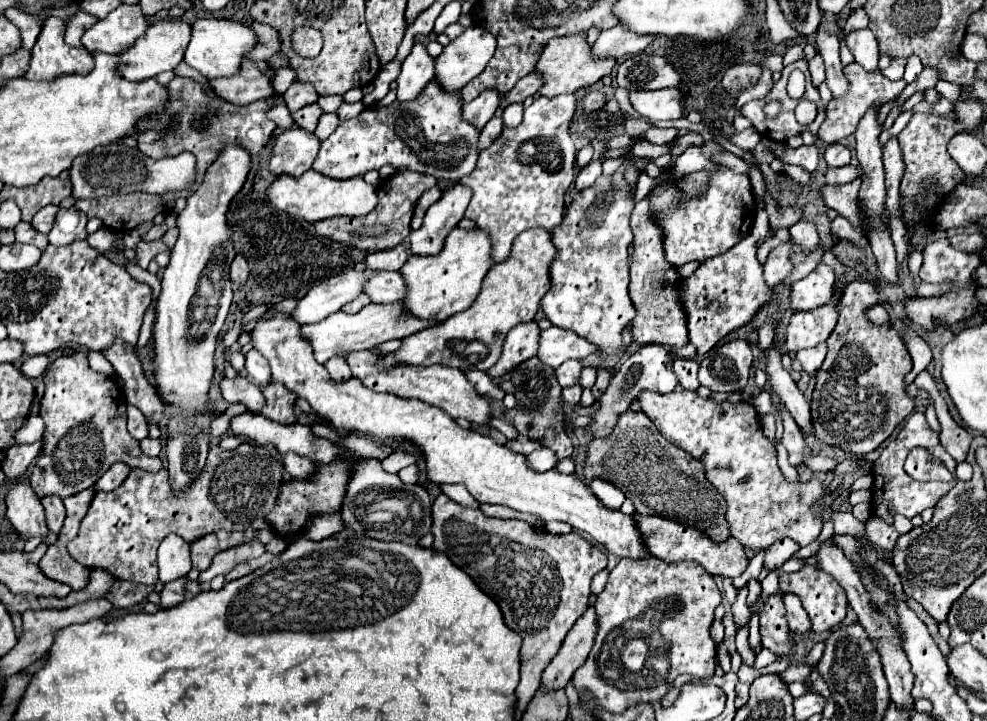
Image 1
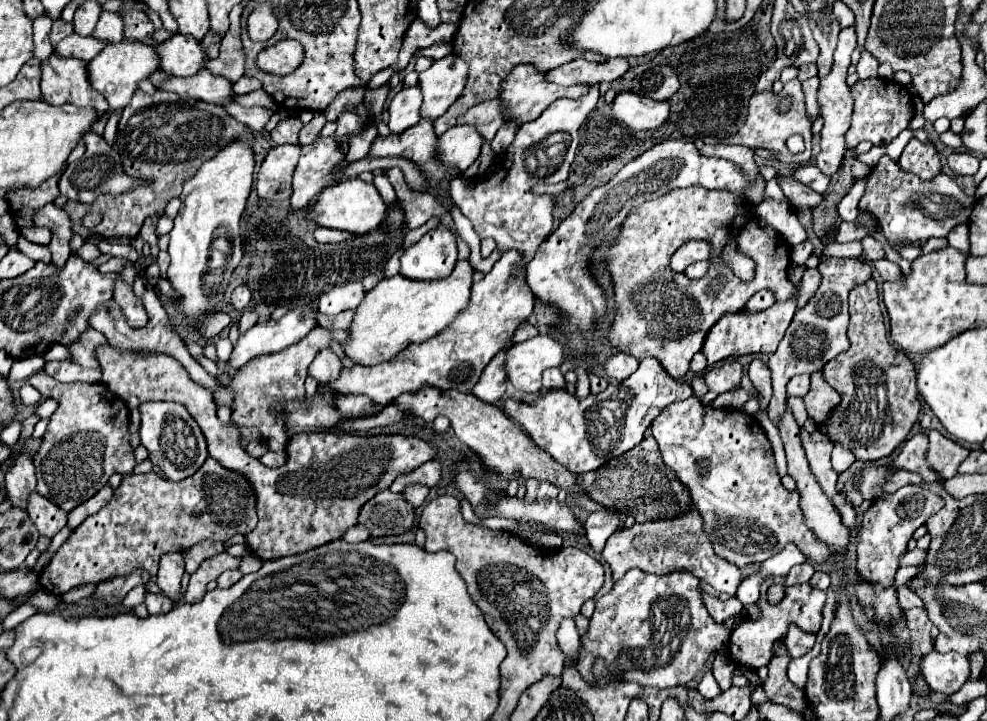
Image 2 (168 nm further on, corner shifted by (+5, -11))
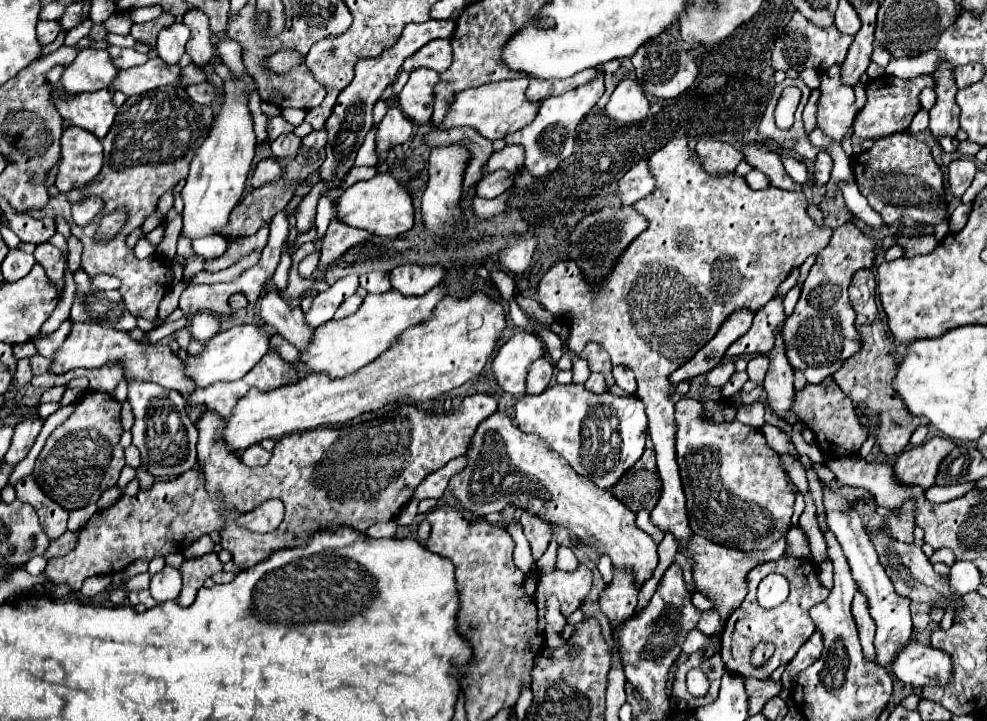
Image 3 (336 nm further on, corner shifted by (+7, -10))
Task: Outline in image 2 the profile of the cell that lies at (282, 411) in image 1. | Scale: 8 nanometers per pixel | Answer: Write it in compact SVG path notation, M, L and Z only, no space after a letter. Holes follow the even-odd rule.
M317 327L307 337L289 345L281 353L257 357L257 361L249 361L249 365L241 367L235 373L235 377L231 379L231 383L227 385L227 389L233 393L231 421L239 427L257 429L271 451L285 451L287 431L281 429L281 425L277 425L277 421L273 421L273 417L269 417L269 401L273 401L273 397L303 397L305 395L303 383L307 377L307 367L311 365L313 357L319 353L319 349L331 347L331 341L341 343L345 339L345 333L347 331L329 333L329 329Z

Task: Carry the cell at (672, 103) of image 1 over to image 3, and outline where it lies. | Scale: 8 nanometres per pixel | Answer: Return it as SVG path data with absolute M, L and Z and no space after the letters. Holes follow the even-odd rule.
M625 78L617 84L615 92L611 94L605 112L615 122L631 124L637 120L645 120L649 116L649 100L645 98L643 90L635 80Z

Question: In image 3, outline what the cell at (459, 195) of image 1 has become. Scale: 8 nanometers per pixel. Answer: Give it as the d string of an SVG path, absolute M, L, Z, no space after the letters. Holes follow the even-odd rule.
M403 264L391 270L391 286L403 294L425 294L433 286L437 286L443 280L443 276L445 268L441 264Z

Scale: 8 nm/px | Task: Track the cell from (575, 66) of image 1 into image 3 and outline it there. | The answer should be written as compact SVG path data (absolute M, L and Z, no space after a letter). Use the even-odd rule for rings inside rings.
M519 78L519 80L491 82L491 84L483 84L479 88L463 90L455 96L451 110L439 128L473 126L481 136L485 136L489 140L505 138L507 134L513 134L513 132L521 130L523 126L531 124L531 120L535 120L535 116L537 116L539 104L531 104L531 100L527 100L527 96L525 96L527 86L529 86L529 80Z

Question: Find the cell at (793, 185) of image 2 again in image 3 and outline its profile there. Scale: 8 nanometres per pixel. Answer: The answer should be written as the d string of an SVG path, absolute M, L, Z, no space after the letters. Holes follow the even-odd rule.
M757 142L757 144L745 146L745 148L743 148L743 156L745 156L745 160L747 160L753 168L757 168L757 170L761 170L763 174L769 176L771 186L781 188L781 190L791 190L791 192L793 192L793 190L795 190L795 192L801 190L801 184L793 182L793 180L787 176L785 168L783 168L783 164L781 164L781 158L777 156L777 152L769 150L765 144L759 144L759 142Z

